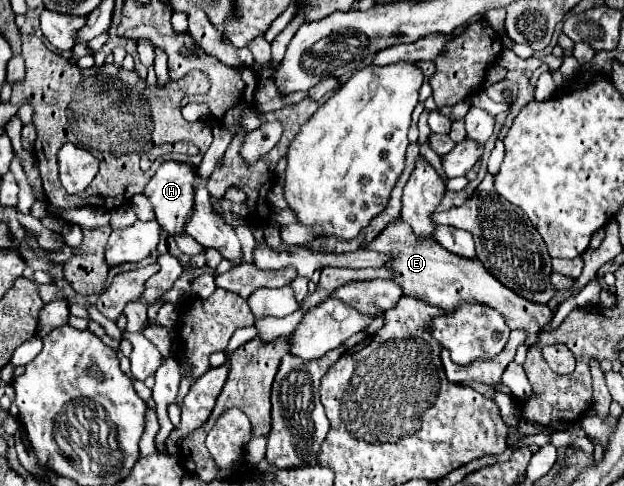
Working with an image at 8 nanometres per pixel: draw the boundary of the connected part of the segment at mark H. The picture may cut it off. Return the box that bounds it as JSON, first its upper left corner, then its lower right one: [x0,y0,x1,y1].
[144,161,194,235]

